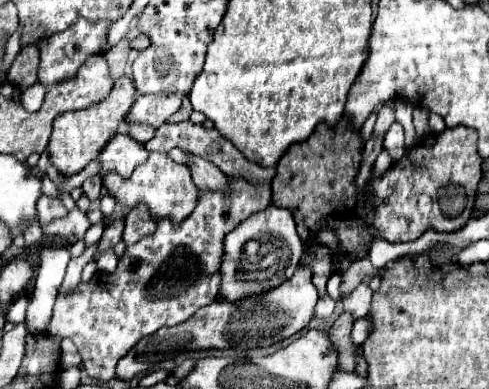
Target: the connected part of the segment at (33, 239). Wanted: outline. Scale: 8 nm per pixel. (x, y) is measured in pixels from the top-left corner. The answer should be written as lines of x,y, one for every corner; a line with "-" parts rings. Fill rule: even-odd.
36,223
36,225
30,225
26,231
24,231
24,239
26,239
26,247
32,247
32,245
38,245
40,239
42,239
42,227

